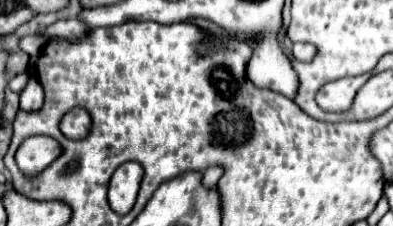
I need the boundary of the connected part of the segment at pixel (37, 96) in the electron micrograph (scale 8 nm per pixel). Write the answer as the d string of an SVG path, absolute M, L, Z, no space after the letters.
M30 75L28 85L22 91L22 95L20 95L20 109L24 109L24 111L36 111L36 109L40 109L42 103L44 103L42 85L40 85L38 77L32 77Z

